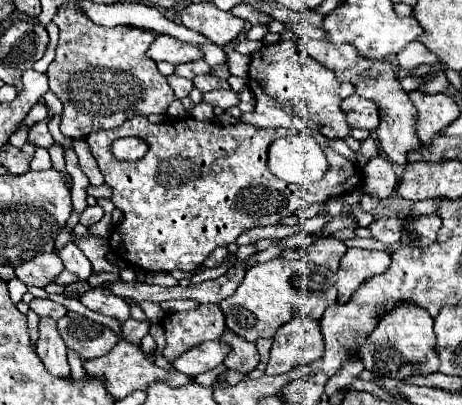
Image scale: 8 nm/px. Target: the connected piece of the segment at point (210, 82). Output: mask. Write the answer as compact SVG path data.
M206 74L206 76L196 76L194 78L194 86L200 92L208 92L208 90L230 90L230 84L224 78L218 78L214 74Z

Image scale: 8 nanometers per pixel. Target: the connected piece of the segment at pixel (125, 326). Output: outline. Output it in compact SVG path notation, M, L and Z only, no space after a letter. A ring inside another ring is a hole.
M128 318L126 322L122 322L122 332L124 332L124 338L128 342L140 344L140 340L150 332L150 326L152 326L152 322L142 322L142 320Z

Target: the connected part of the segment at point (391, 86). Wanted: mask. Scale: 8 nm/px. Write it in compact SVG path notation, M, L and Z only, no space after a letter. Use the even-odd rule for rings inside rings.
M300 38L298 48L306 56L318 60L322 66L330 68L336 74L338 82L352 82L358 96L364 96L378 106L380 110L380 126L376 128L378 142L392 164L408 166L408 158L406 158L408 152L418 150L422 142L416 134L416 108L410 102L408 92L400 86L396 78L396 70L392 70L392 64L388 60L366 60L358 54L358 50L352 44L332 44L328 40L324 42L324 40Z

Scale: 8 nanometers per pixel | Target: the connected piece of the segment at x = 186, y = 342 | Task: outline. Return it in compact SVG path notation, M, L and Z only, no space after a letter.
M210 304L210 308L202 308L202 312L166 314L162 324L166 328L166 360L174 360L174 356L180 356L200 342L220 338L226 328L222 310L214 304Z

